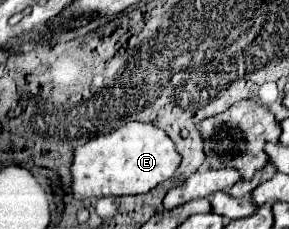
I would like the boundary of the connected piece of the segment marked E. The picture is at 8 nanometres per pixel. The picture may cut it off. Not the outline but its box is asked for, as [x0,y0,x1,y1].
[71,122,179,200]

